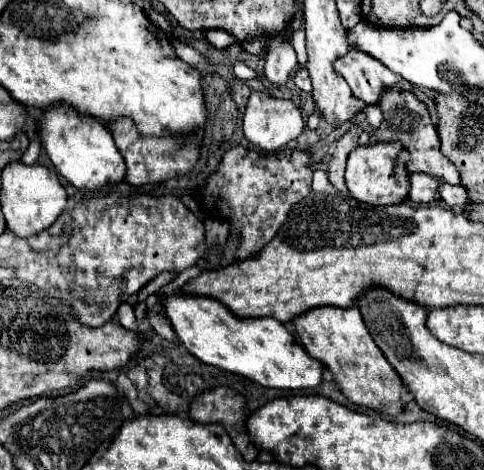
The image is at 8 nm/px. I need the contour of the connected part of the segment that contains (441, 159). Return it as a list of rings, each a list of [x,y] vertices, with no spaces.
[[[392,87],[392,89],[388,89],[388,93],[384,93],[384,97],[380,99],[378,105],[384,111],[384,123],[374,133],[376,141],[390,139],[390,141],[400,141],[402,145],[406,145],[406,149],[410,151],[410,161],[408,161],[410,173],[416,173],[416,171],[432,173],[432,175],[444,177],[444,181],[450,185],[460,185],[460,173],[458,173],[456,165],[440,153],[440,139],[436,133],[436,125],[432,123],[426,105],[420,99],[416,99],[414,93]]]

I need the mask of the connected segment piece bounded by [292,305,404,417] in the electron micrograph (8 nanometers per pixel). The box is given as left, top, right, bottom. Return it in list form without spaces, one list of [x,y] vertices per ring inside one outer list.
[[[324,305],[308,309],[308,313],[292,319],[294,331],[302,341],[310,357],[322,361],[322,365],[334,375],[338,389],[352,403],[380,411],[384,415],[398,415],[400,409],[400,389],[404,387],[392,365],[386,363],[386,357],[380,353],[378,345],[372,341],[360,311],[352,307],[334,307]]]

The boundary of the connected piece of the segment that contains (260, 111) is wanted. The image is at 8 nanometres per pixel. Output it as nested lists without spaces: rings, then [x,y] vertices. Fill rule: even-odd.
[[[252,93],[248,99],[248,105],[246,105],[242,129],[244,129],[244,137],[250,143],[254,143],[258,149],[278,151],[288,141],[296,139],[302,133],[304,119],[302,119],[302,113],[300,113],[296,103],[286,101],[286,99],[276,99],[276,97],[270,97],[266,93]]]

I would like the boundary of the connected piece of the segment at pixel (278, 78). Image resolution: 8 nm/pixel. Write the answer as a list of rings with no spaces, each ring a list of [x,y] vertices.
[[[274,39],[264,61],[266,61],[264,75],[276,87],[284,87],[292,69],[298,65],[296,53],[294,53],[290,41],[282,41],[282,39]]]

